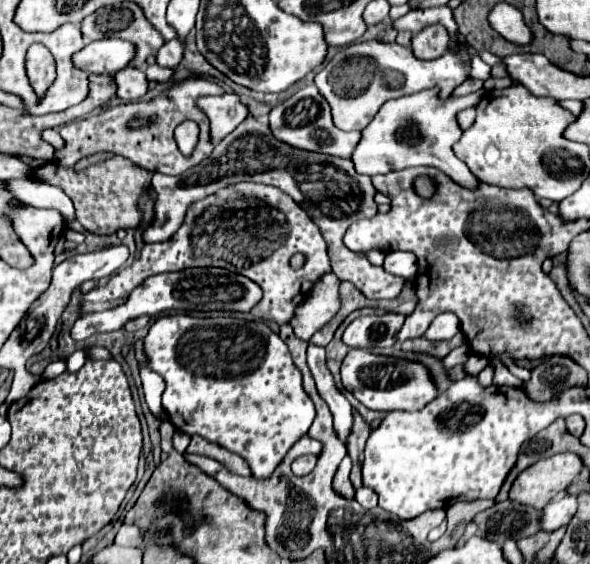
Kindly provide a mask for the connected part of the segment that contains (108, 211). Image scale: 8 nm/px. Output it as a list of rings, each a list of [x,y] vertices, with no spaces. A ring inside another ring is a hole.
[[[112,156],[100,164],[92,164],[84,170],[64,168],[58,162],[44,162],[42,166],[34,168],[34,178],[44,184],[52,184],[62,188],[70,200],[74,202],[78,222],[84,230],[92,234],[114,234],[118,228],[138,228],[142,222],[142,210],[138,208],[138,200],[142,192],[150,186],[152,172],[136,166],[124,156]]]

